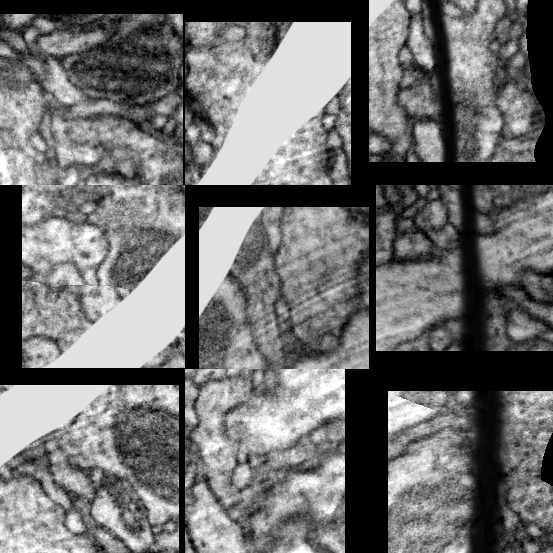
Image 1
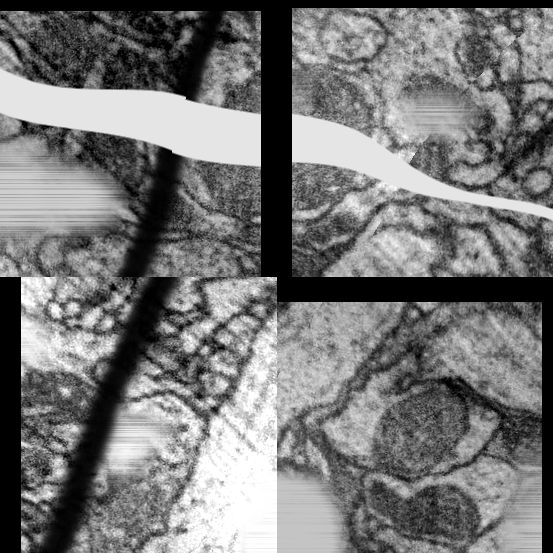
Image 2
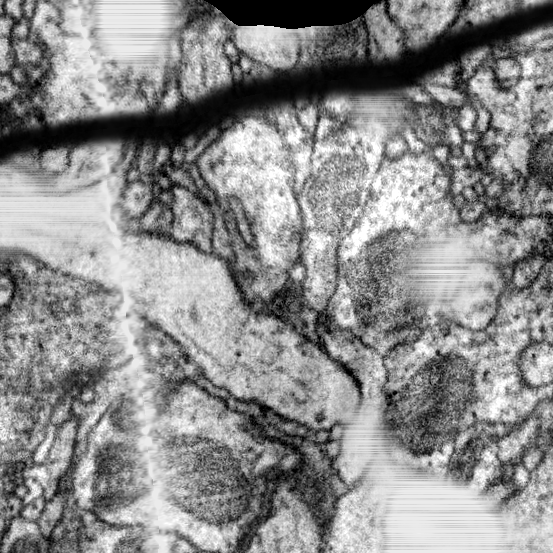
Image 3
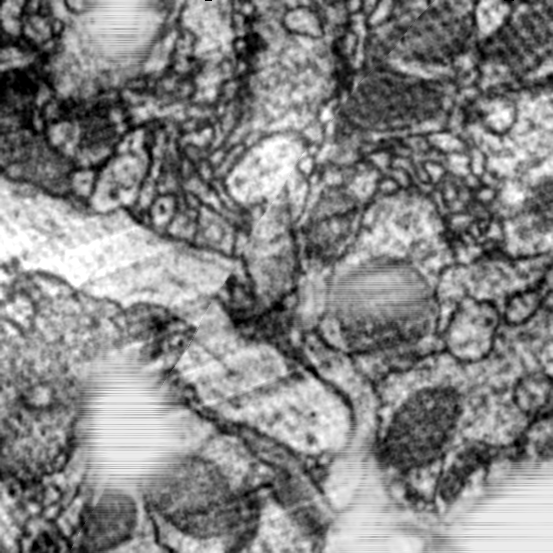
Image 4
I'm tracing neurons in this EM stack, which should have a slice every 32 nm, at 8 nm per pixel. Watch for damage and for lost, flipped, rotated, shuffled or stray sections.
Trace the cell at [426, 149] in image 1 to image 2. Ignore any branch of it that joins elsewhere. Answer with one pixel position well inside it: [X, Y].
[163, 411]

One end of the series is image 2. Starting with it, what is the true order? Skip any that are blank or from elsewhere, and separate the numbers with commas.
2, 4, 3, 1

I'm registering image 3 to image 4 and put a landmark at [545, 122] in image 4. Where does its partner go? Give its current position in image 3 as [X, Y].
[551, 83]

